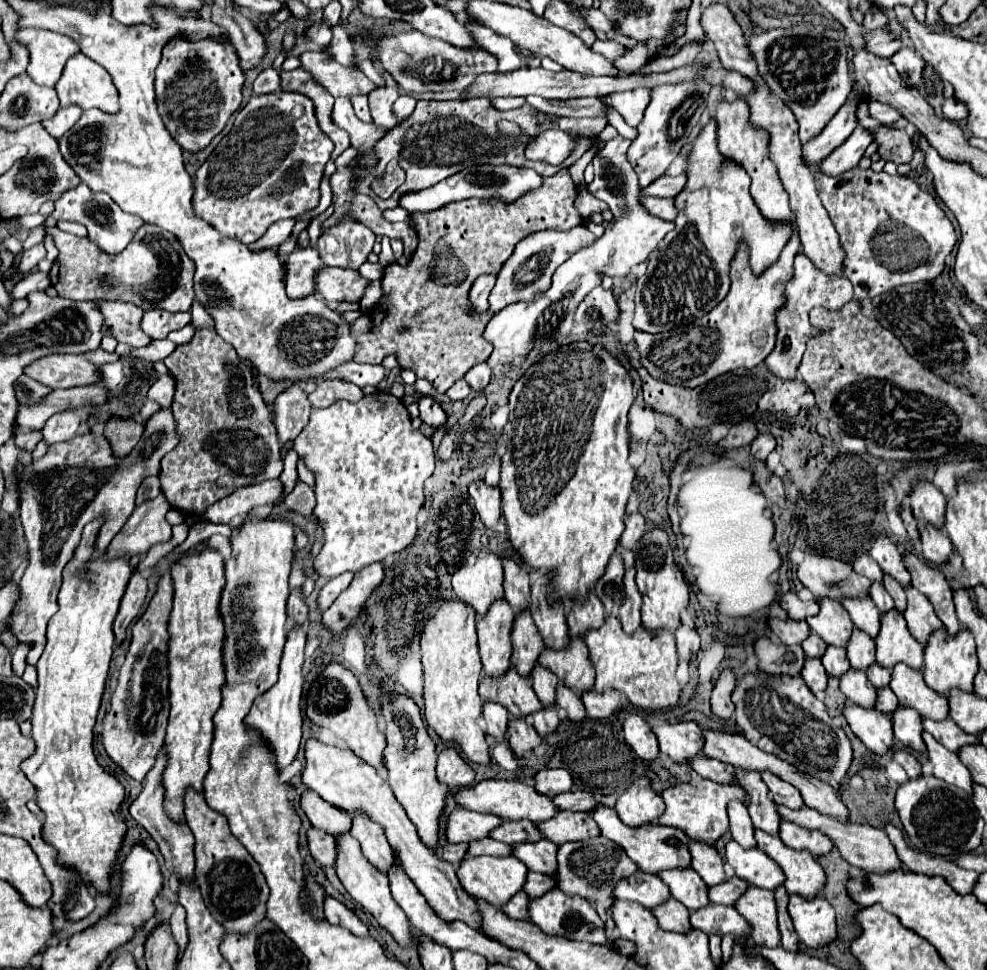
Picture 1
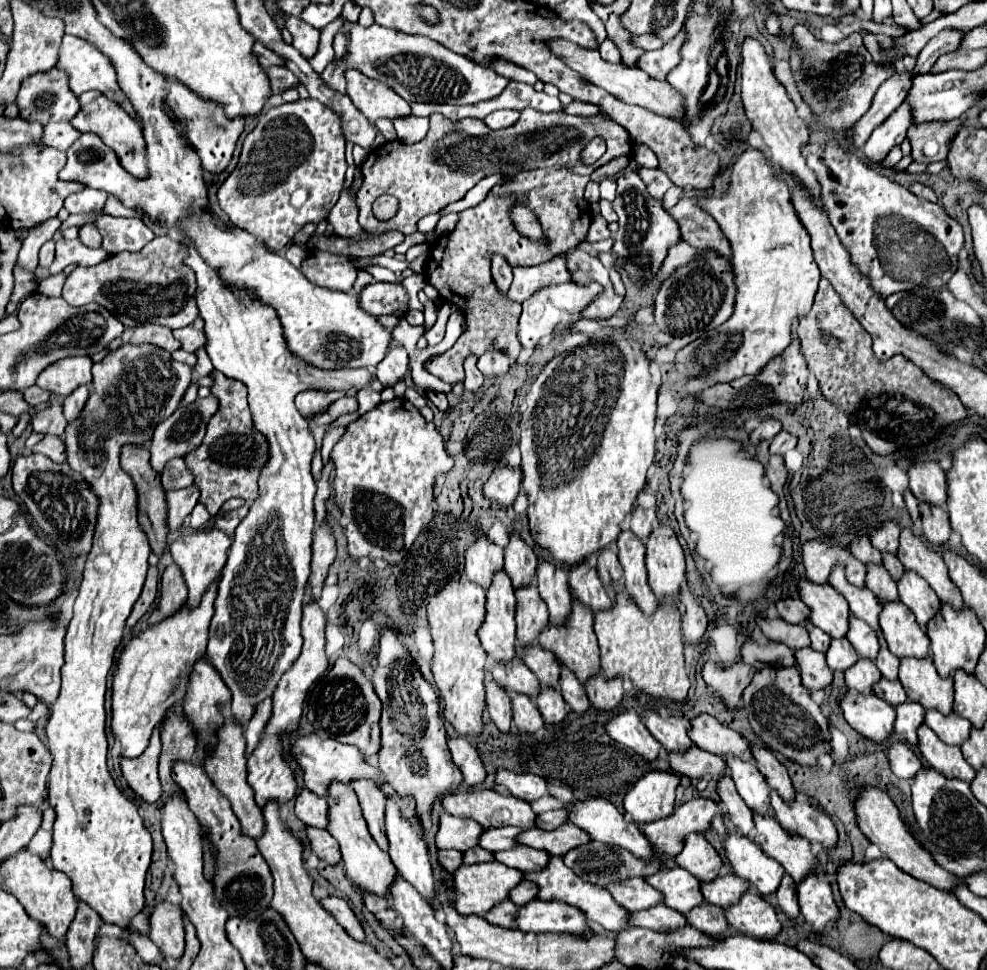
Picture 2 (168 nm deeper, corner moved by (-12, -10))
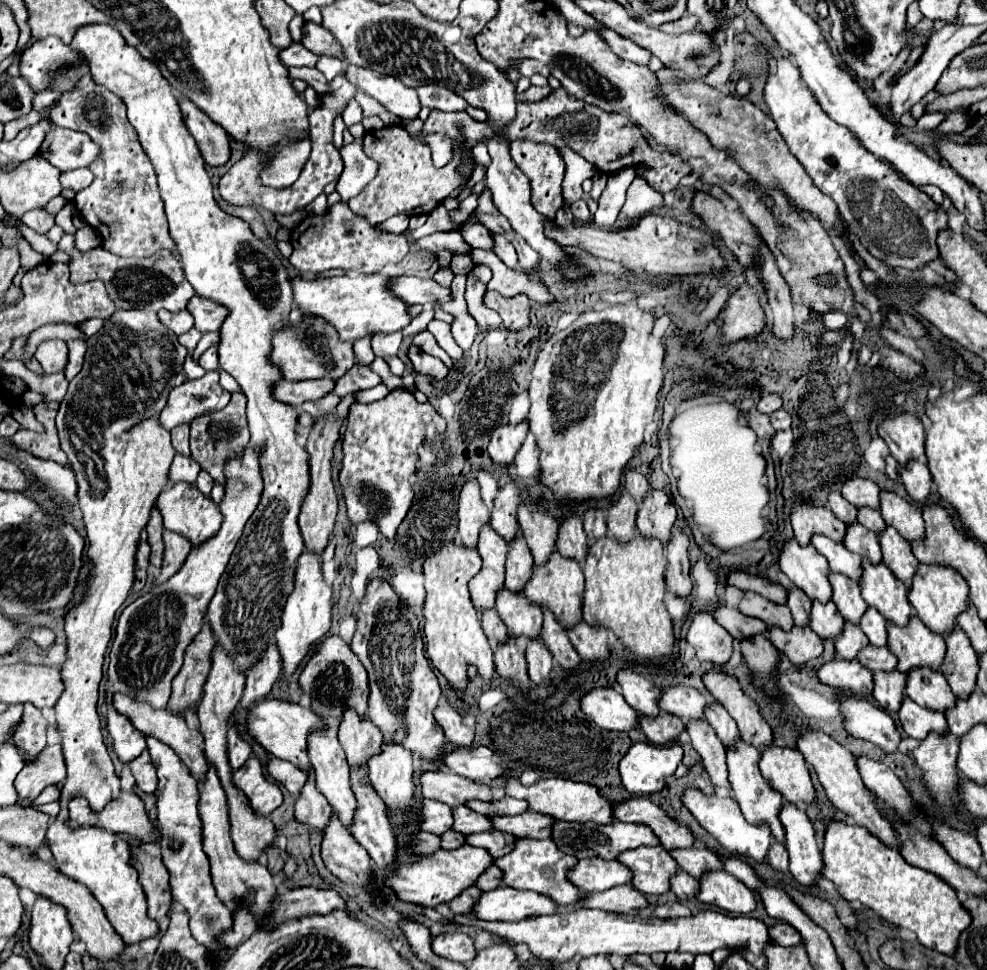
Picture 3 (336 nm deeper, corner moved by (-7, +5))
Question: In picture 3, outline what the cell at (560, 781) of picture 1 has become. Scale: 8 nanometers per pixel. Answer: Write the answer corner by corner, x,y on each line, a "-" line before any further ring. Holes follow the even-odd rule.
486,746
478,748
458,748
452,754
446,754
442,762
456,774
466,776
474,782
488,784
490,780
496,780
504,776
506,768
502,764
494,762
496,752
492,752

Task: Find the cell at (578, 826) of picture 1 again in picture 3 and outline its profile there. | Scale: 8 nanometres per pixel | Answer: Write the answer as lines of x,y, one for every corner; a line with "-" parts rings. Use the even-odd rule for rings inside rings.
524,812
518,816
492,816
492,824
500,832
514,834
516,838
552,838
552,824
556,820
552,816
544,816
540,812

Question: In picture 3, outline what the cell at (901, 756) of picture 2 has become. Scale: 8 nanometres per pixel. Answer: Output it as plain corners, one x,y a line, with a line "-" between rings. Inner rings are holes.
846,696
840,700
840,714
846,722
846,730
856,736
864,738
884,752
896,752
902,740
896,722
890,718
888,712
870,704
866,698

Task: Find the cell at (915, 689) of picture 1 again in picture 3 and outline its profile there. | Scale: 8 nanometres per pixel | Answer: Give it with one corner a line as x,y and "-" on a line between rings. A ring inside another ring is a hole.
912,616
908,628
888,624
888,648
898,658
896,668
904,674
912,668
930,668
938,672
946,656
944,638
928,632
918,616

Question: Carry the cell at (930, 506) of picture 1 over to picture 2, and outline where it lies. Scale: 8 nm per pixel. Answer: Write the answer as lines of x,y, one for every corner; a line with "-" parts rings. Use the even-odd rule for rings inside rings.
935,461
927,463
915,463
907,469
909,475
909,487
917,499
925,499
929,503
939,503
941,507
947,501
947,481
945,473

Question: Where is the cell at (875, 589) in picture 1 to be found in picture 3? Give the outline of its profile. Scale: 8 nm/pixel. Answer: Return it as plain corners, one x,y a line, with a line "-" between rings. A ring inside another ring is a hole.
852,524
852,528
846,530
844,546
862,558
868,558
872,564
882,562
882,550
880,550
878,536
874,532
868,532
862,524

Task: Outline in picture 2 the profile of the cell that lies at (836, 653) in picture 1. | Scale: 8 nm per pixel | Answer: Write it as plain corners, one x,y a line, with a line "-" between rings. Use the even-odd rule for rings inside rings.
831,639
827,655
827,665
833,671
845,671
857,661
857,651
853,651
853,645
847,639

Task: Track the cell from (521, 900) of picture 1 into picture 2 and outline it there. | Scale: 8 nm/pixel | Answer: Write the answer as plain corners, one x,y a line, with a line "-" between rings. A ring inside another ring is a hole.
505,899
505,903
497,903
497,907
493,907
493,911
487,911
485,919
493,925
513,927
515,915
517,915
517,905
513,905
509,899

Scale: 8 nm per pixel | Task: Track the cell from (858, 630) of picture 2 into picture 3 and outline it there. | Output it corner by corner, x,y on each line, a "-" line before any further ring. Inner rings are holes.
830,572
830,582
832,582
832,602
840,610
846,622
850,624
860,624
864,612
868,610
868,604
864,604
860,596
860,586
852,584
852,580
846,580
846,576

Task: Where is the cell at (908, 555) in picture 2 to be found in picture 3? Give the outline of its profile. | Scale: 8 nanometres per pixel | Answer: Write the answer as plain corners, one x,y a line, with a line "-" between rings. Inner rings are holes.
880,492
880,500
882,500
880,512
882,512
884,522
888,526
896,528
904,540
916,542
916,540
926,538
922,512
918,508
914,508
914,504
906,502
904,498
900,498
894,492

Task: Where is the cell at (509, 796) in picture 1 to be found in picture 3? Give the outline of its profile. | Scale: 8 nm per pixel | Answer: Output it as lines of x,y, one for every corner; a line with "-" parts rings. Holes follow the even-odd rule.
440,770
424,772
420,776
420,784
424,798
444,802
452,808
466,804
470,800
488,800
488,794
492,794
490,786
486,784
478,784
454,772
440,772

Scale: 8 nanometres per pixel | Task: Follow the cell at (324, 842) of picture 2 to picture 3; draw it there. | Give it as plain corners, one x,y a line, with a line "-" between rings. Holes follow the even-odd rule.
312,772
308,774
308,784
300,792
294,816
300,824
306,824
316,830
324,830
330,822
332,808
328,808
328,800
324,800
324,796
320,796
320,792
316,792

